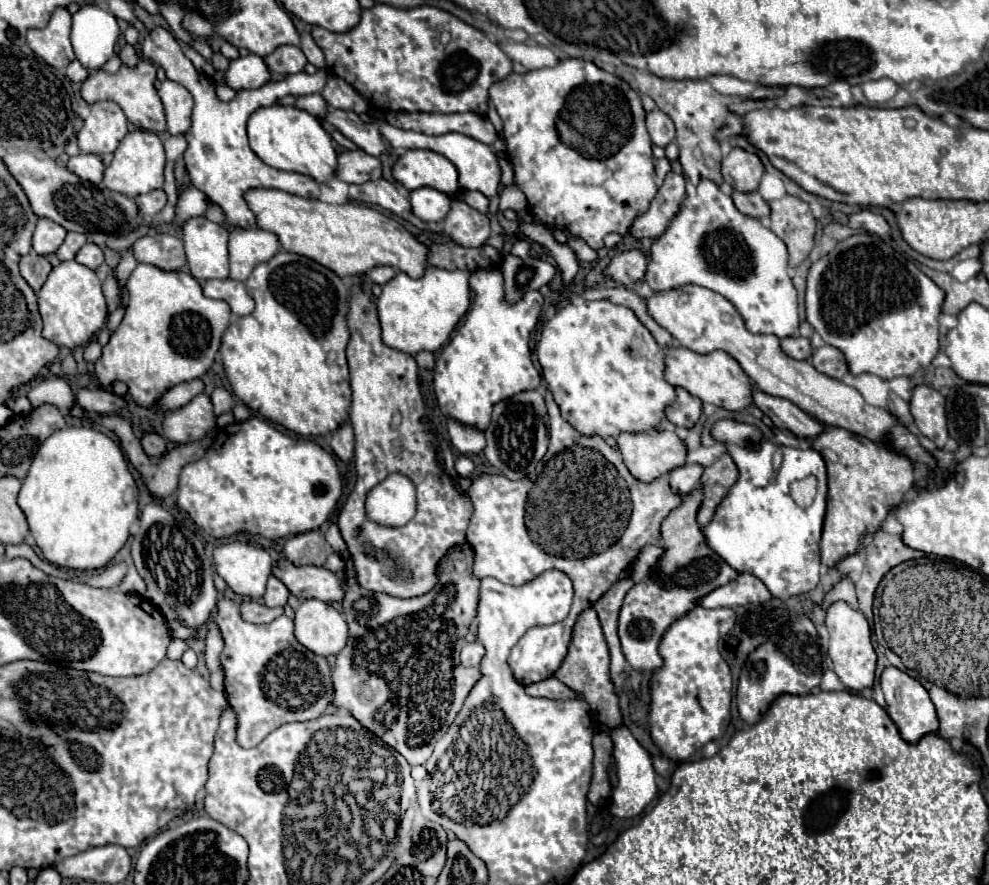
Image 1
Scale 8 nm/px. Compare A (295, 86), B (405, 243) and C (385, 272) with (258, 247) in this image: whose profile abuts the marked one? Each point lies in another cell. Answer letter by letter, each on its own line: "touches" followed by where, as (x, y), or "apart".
A: touches (243, 228)
B: touches (273, 233)
C: apart

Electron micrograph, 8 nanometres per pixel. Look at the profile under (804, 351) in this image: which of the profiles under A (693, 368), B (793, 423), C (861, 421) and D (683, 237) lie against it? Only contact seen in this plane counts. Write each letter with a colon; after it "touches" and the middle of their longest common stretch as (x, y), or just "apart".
A: apart
B: apart
C: touches (788, 354)
D: touches (788, 336)

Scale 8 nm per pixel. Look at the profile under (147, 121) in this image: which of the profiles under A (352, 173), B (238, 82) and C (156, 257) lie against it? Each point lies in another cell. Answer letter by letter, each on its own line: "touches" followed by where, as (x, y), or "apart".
A: apart
B: apart
C: apart

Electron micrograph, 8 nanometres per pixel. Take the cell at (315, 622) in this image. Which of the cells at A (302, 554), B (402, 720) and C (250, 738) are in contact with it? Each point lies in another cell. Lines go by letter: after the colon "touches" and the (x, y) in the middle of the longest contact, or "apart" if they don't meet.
A: apart
B: touches (348, 630)
C: touches (306, 646)

